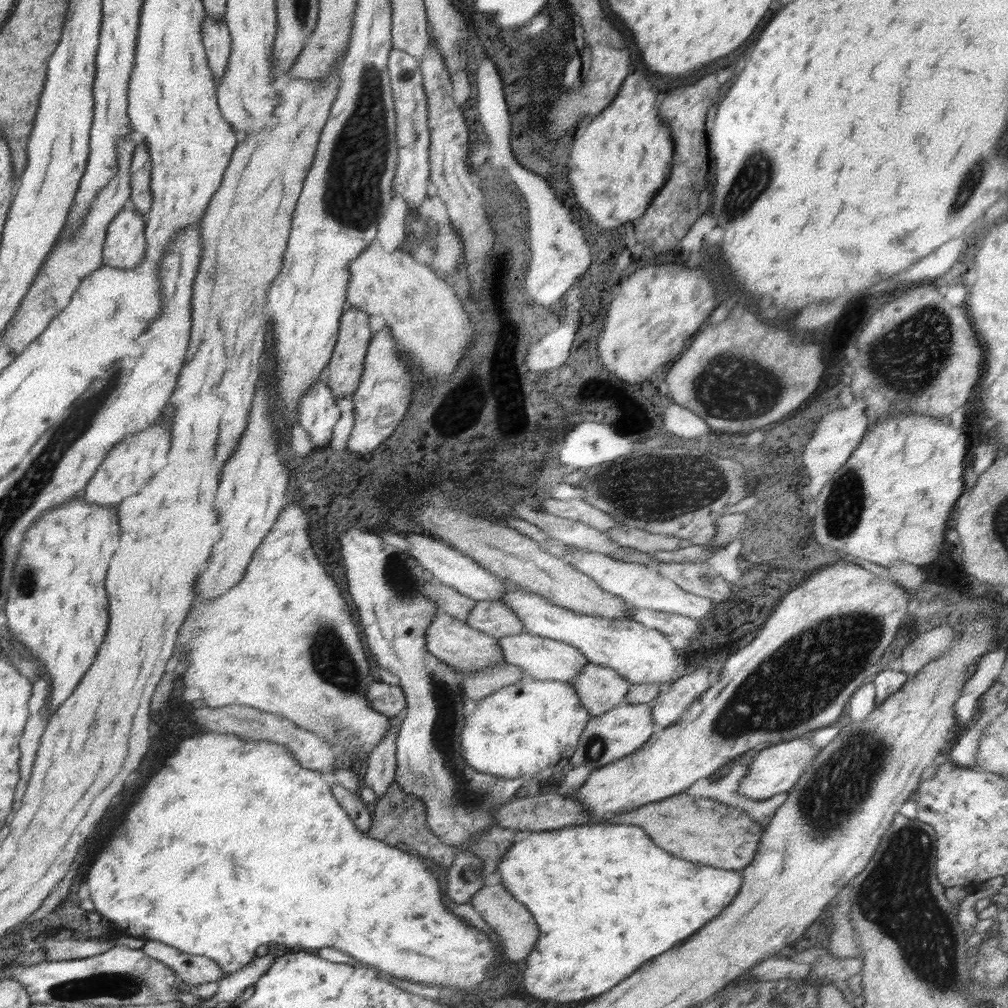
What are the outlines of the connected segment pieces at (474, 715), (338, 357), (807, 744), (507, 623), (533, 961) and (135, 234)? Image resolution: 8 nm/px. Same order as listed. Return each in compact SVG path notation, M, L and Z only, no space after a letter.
M529 680L519 681L506 688L492 692L482 698L478 706L465 714L466 724L460 732L460 745L463 748L464 759L468 766L478 772L504 778L528 778L539 774L549 776L553 771L567 770L570 758L576 751L578 740L582 736L590 717L588 709L580 703L580 697L573 685L558 680Z
M350 308L340 318L340 326L338 330L338 338L333 348L330 362L324 368L325 378L332 390L334 400L338 401L344 396L350 396L358 388L362 371L364 371L366 351L372 340L372 330L370 326L370 314L358 310L358 308Z
M808 738L802 740L790 740L790 742L782 742L776 746L770 745L768 748L763 748L750 760L748 771L740 784L738 784L738 794L744 800L766 800L780 794L787 794L794 784L800 780L802 773L806 768L810 767L810 763L814 761L814 757L818 756L812 748L812 742Z
M476 601L466 618L466 624L497 639L524 633L524 623L520 617L510 605L504 605L502 601Z
M598 822L597 824L582 824L556 830L533 832L527 838L512 844L508 850L504 851L506 851L506 854L496 864L493 880L502 883L516 900L522 902L530 910L540 932L538 943L534 944L534 948L525 958L524 988L530 996L552 1003L578 1002L583 998L596 997L608 992L610 988L614 988L616 984L639 971L644 962L648 963L651 958L655 959L662 952L668 952L670 948L682 944L694 932L698 932L702 926L706 926L710 920L714 920L722 910L725 910L734 901L743 882L743 875L740 871L714 868L664 851L652 841L651 836L648 836L642 827L633 824L604 824Z
M127 205L109 225L105 239L104 265L132 270L146 256L145 217Z

